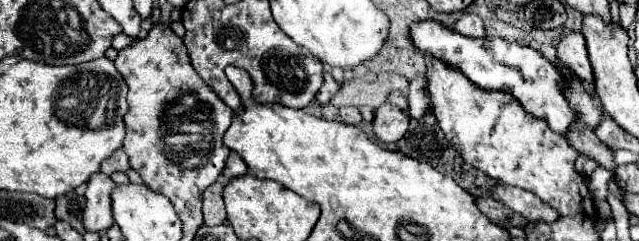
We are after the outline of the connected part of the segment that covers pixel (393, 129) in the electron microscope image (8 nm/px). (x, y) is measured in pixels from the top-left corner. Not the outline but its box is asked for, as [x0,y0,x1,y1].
[373,104,411,142]

